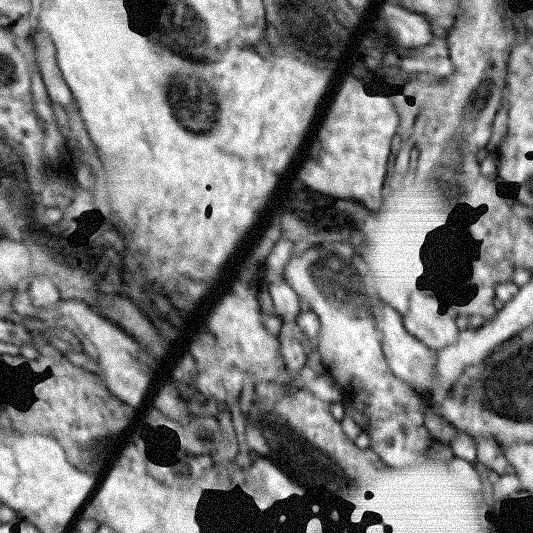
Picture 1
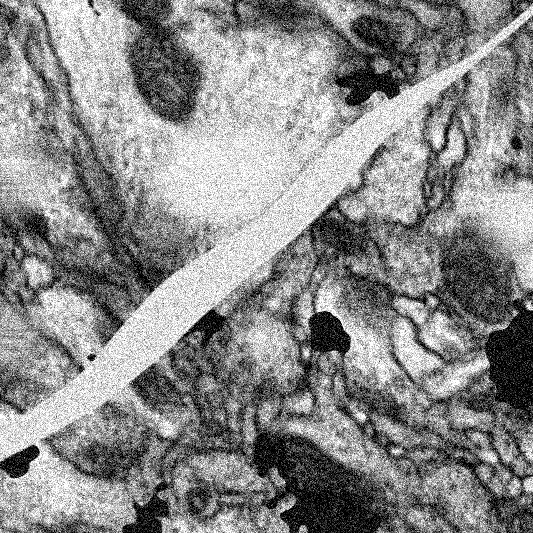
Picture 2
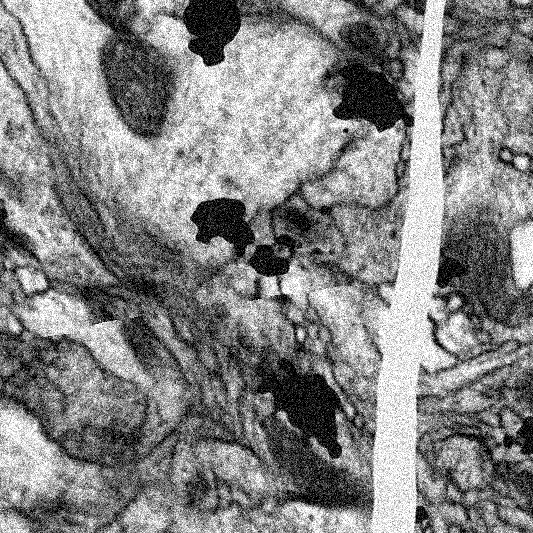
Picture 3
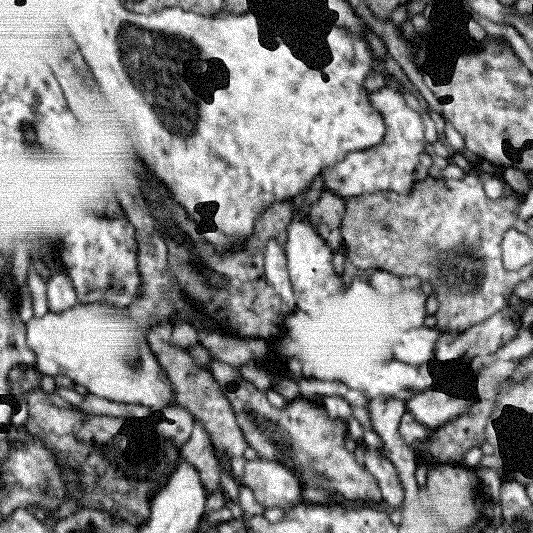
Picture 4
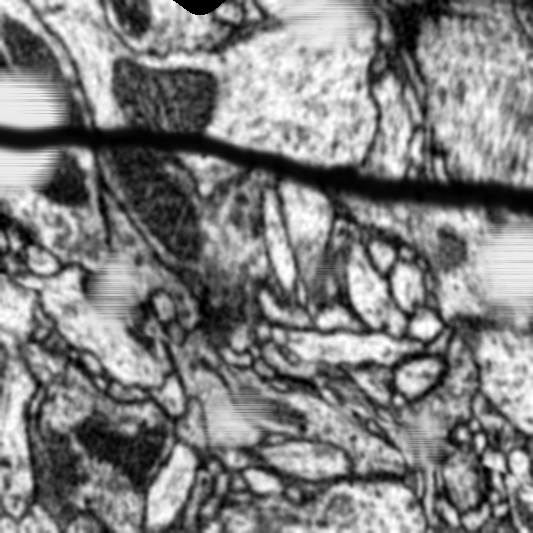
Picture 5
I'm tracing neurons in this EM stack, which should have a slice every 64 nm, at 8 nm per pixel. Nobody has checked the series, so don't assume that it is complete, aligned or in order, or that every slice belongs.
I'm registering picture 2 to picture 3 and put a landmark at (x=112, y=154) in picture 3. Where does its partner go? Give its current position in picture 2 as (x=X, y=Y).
(x=140, y=137)

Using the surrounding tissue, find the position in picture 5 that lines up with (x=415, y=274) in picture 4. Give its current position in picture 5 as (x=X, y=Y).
(x=409, y=245)

